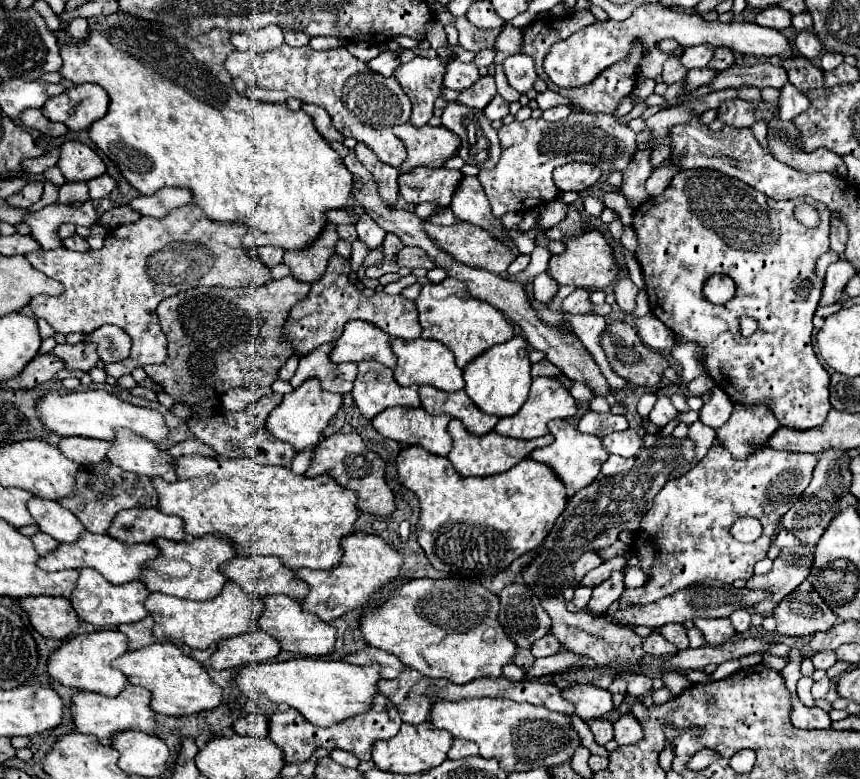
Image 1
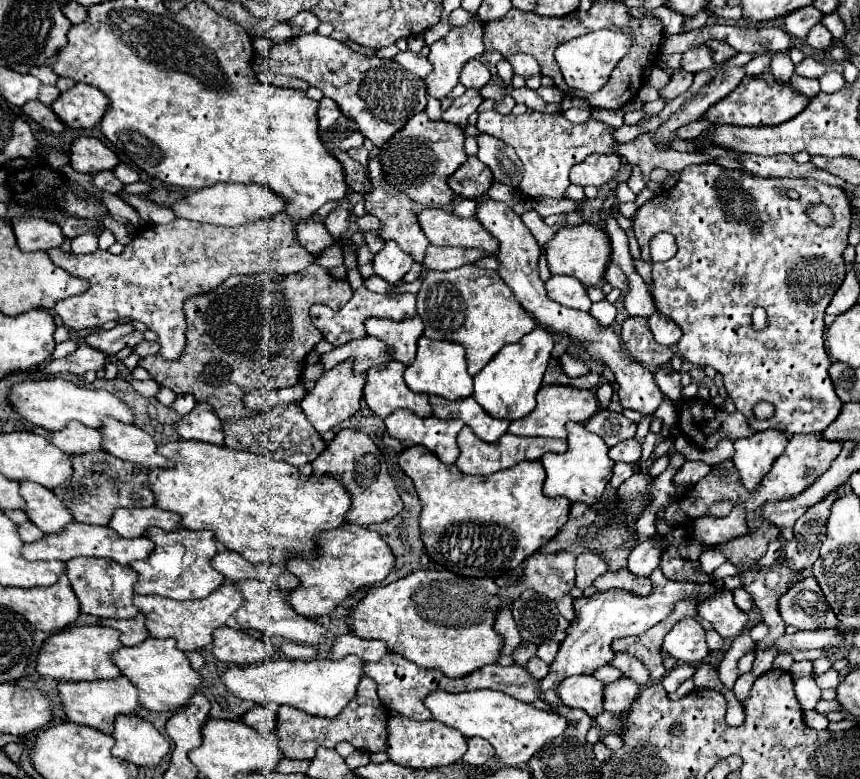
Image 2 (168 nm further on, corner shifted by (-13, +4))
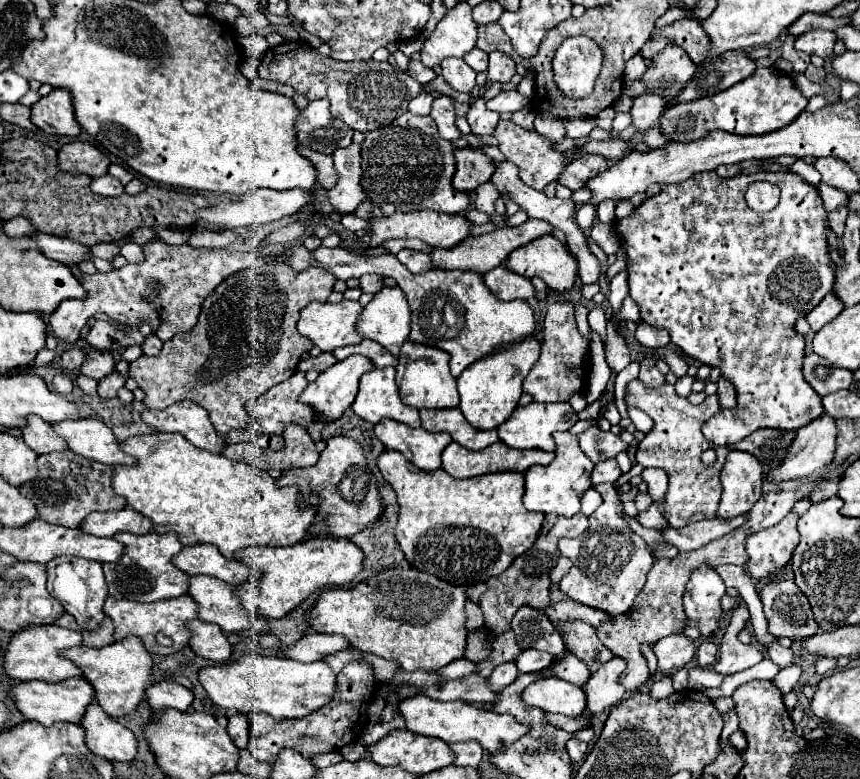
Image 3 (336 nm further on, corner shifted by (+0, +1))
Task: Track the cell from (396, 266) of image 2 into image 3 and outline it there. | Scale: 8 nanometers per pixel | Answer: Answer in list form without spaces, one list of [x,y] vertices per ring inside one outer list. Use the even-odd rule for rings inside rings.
[[[363,275],[359,281],[361,281],[359,289],[363,293],[373,293],[375,295],[383,287],[383,277],[381,275]]]

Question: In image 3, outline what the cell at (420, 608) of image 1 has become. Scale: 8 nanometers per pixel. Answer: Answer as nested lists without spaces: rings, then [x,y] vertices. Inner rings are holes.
[[[391,567],[379,571],[377,575],[355,585],[353,589],[323,591],[317,603],[309,611],[309,625],[317,633],[343,635],[355,649],[377,653],[385,659],[397,661],[405,671],[415,671],[415,669],[439,671],[451,661],[461,659],[465,653],[465,641],[467,641],[465,611],[463,611],[465,601],[467,601],[465,587],[455,587],[417,569]]]

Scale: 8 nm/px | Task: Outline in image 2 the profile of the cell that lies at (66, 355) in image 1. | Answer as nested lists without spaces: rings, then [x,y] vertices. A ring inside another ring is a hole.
[[[116,324],[112,330],[100,330],[96,334],[90,334],[84,338],[84,342],[100,352],[104,352],[106,356],[116,354],[118,350],[126,348],[126,346],[136,346],[138,342],[142,342],[142,334],[134,330],[134,326],[130,324]]]

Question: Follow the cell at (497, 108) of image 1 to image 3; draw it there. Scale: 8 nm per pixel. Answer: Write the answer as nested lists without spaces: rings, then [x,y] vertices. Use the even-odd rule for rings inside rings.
[[[479,97],[479,99],[471,105],[471,109],[469,109],[469,113],[467,113],[467,121],[469,121],[469,125],[471,125],[471,133],[473,133],[473,135],[491,137],[493,131],[495,131],[495,127],[497,127],[497,123],[499,123],[499,113],[489,111],[489,109],[485,107],[485,101]]]

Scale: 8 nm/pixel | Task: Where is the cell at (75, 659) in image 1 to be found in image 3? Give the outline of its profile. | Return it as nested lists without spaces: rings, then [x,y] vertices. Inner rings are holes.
[[[29,625],[11,637],[7,651],[5,651],[3,669],[5,669],[7,677],[11,677],[15,681],[39,679],[39,681],[57,683],[61,679],[79,677],[81,671],[75,667],[75,663],[59,657],[61,649],[69,649],[69,647],[77,647],[77,645],[81,645],[81,635],[77,631],[63,629],[57,625],[33,625],[33,627]]]

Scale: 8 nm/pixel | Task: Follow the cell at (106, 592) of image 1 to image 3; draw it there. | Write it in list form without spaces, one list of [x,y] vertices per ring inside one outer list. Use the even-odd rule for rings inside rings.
[[[55,557],[55,559],[51,559],[47,563],[47,591],[87,631],[95,631],[105,617],[103,603],[107,597],[107,583],[105,583],[101,563],[97,563],[97,561],[89,561],[89,559],[81,559],[81,557]]]

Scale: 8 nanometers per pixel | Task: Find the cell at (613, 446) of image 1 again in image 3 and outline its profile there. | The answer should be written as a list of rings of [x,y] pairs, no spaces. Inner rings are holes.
[[[609,459],[607,463],[597,463],[595,465],[593,475],[591,475],[591,481],[593,481],[593,485],[599,485],[599,483],[615,483],[619,477],[621,477],[621,471],[617,467],[617,461],[615,459]]]

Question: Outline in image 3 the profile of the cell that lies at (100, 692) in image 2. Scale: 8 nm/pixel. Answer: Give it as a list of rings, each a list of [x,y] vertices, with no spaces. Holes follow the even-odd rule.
[[[69,677],[69,679],[59,681],[59,683],[47,683],[47,681],[13,683],[7,693],[15,701],[15,707],[27,719],[35,719],[41,725],[53,725],[57,721],[79,723],[87,705],[93,703],[93,687],[83,677]]]

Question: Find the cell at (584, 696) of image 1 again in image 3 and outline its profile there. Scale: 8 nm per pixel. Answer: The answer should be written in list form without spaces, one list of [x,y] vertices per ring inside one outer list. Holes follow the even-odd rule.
[[[537,679],[527,689],[523,689],[521,699],[549,713],[561,713],[567,717],[579,717],[585,709],[585,693],[581,687],[563,679]]]

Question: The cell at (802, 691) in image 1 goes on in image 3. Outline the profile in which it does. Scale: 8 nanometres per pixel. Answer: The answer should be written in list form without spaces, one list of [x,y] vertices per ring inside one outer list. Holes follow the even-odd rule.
[[[777,639],[767,647],[767,655],[769,655],[769,659],[771,659],[773,663],[777,663],[781,669],[783,669],[783,667],[793,665],[793,661],[795,661],[793,651],[791,651],[791,649],[787,649],[787,647],[783,647]]]

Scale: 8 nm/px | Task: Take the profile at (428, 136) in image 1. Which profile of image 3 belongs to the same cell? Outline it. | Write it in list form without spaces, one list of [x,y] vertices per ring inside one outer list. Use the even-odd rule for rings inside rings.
[[[407,111],[391,125],[367,133],[361,149],[361,187],[369,201],[379,207],[383,215],[421,209],[463,215],[469,207],[469,195],[455,191],[451,185],[455,173],[453,151],[455,147],[439,135],[435,121],[429,115],[419,117]]]

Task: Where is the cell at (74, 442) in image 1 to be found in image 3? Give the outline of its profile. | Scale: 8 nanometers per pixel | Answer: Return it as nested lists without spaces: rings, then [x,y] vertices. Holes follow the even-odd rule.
[[[35,415],[27,417],[27,425],[23,427],[21,437],[27,443],[27,447],[31,447],[37,455],[67,449],[63,439],[59,439],[59,435],[55,435],[55,431],[51,431],[51,425]]]

